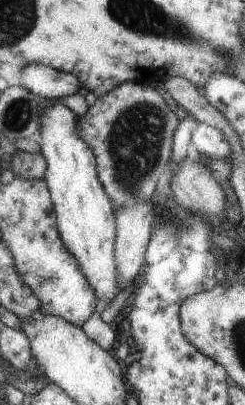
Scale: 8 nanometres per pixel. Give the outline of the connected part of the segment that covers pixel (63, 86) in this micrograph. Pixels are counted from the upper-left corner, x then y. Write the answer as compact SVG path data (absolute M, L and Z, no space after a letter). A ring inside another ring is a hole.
M40 63L22 67L19 74L22 87L41 100L68 97L78 93L83 87L76 75L51 69Z

